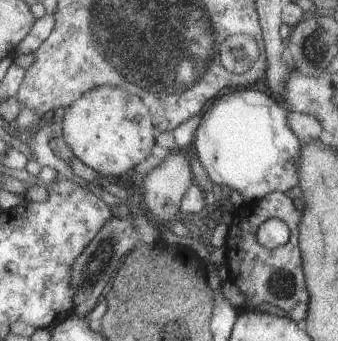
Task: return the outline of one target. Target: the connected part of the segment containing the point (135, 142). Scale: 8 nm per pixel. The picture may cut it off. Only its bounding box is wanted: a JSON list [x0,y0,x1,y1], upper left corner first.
[61,88,157,176]

